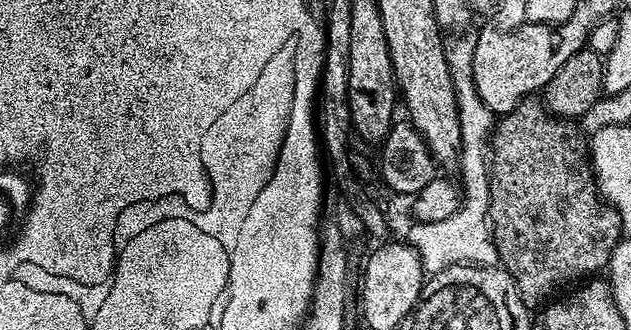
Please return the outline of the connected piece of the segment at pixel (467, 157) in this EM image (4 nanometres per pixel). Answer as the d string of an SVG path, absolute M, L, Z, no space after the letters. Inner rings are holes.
M464 33L455 36L445 44L447 64L450 65L450 77L454 81L454 93L458 101L458 123L462 125L462 145L460 146L460 177L462 182L462 202L454 217L446 217L446 221L421 223L412 225L406 235L407 242L418 253L425 272L429 276L439 273L442 269L452 267L455 263L474 263L492 265L497 262L496 242L492 239L492 224L488 218L490 205L490 140L498 122L497 116L478 97L478 89L474 85L474 45L473 34Z

